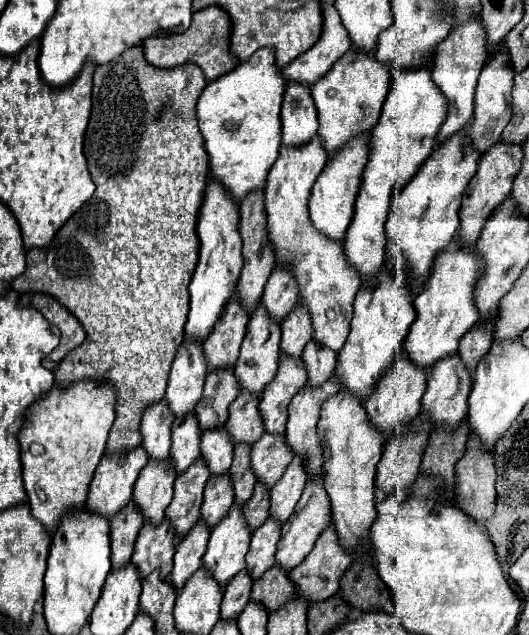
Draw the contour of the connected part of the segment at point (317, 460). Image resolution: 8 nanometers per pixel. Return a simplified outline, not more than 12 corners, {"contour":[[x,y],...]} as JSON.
{"contour":[[336,376],[322,388],[300,388],[288,406],[286,438],[320,474],[316,434],[320,408],[340,390]]}

